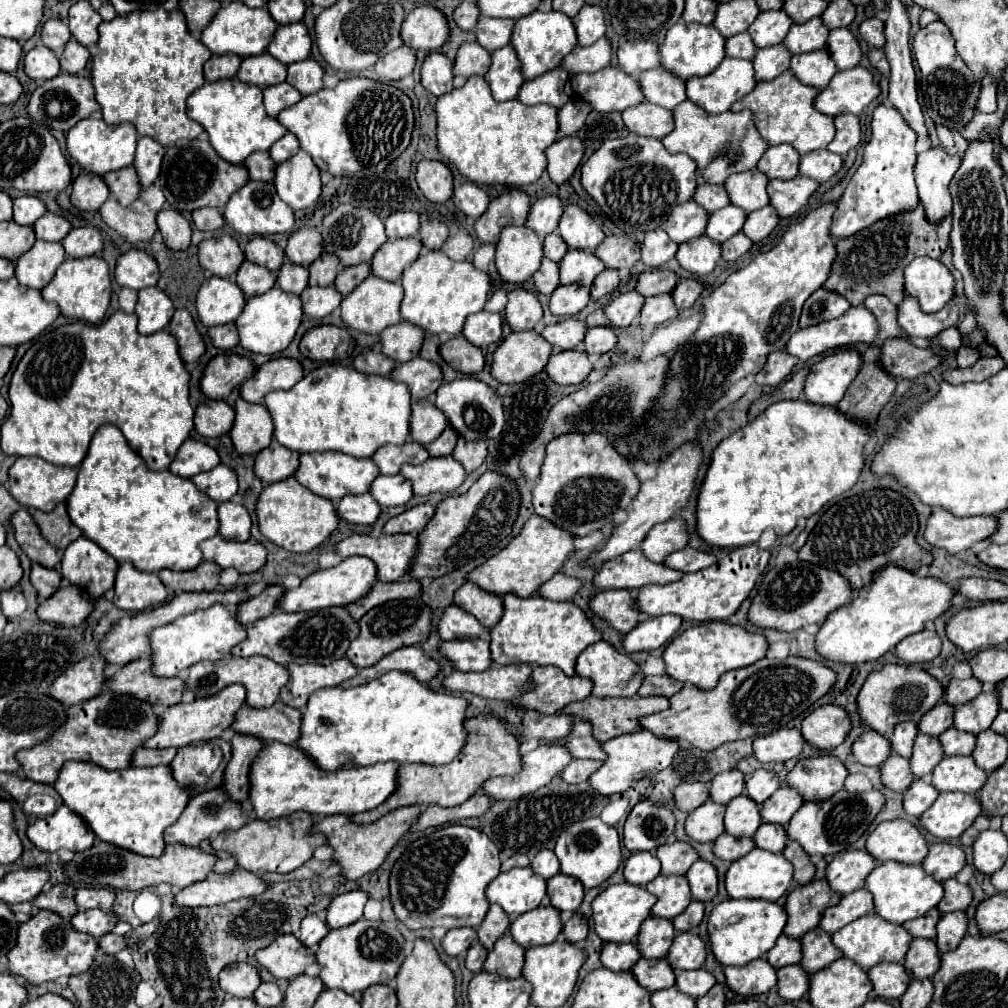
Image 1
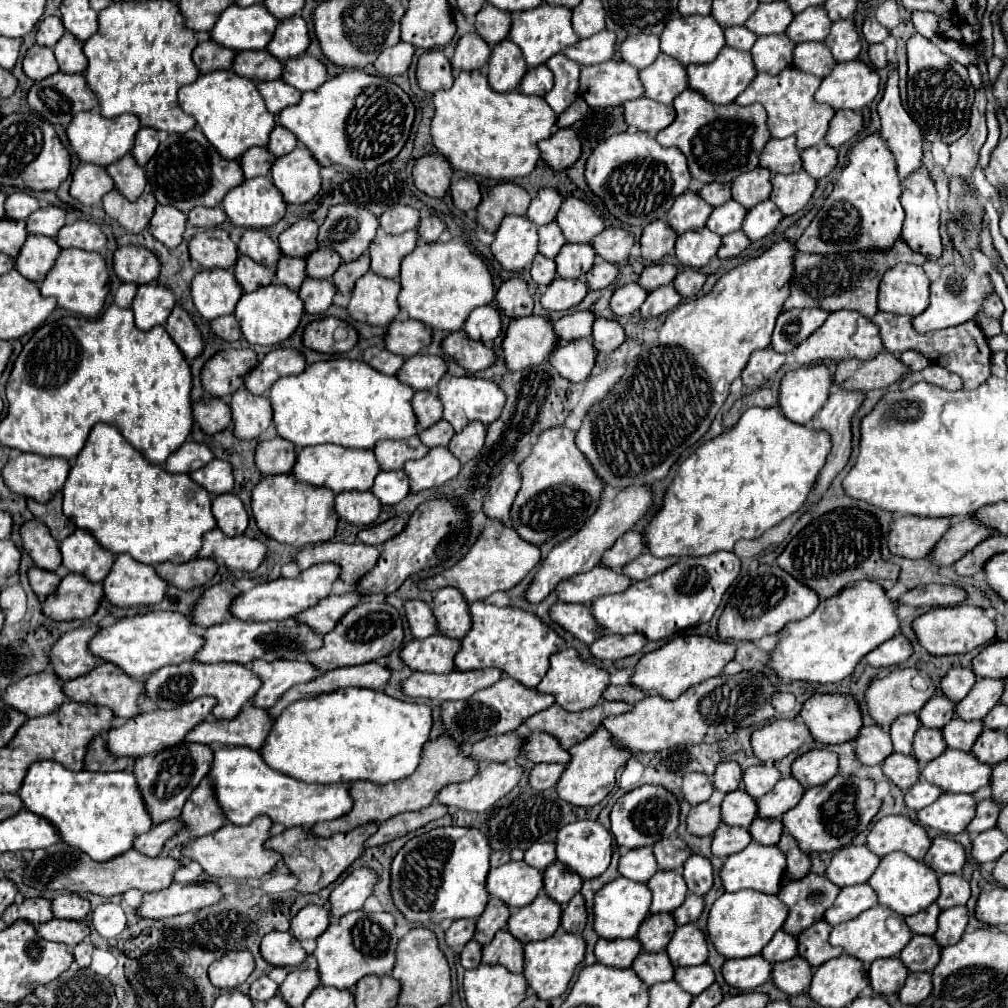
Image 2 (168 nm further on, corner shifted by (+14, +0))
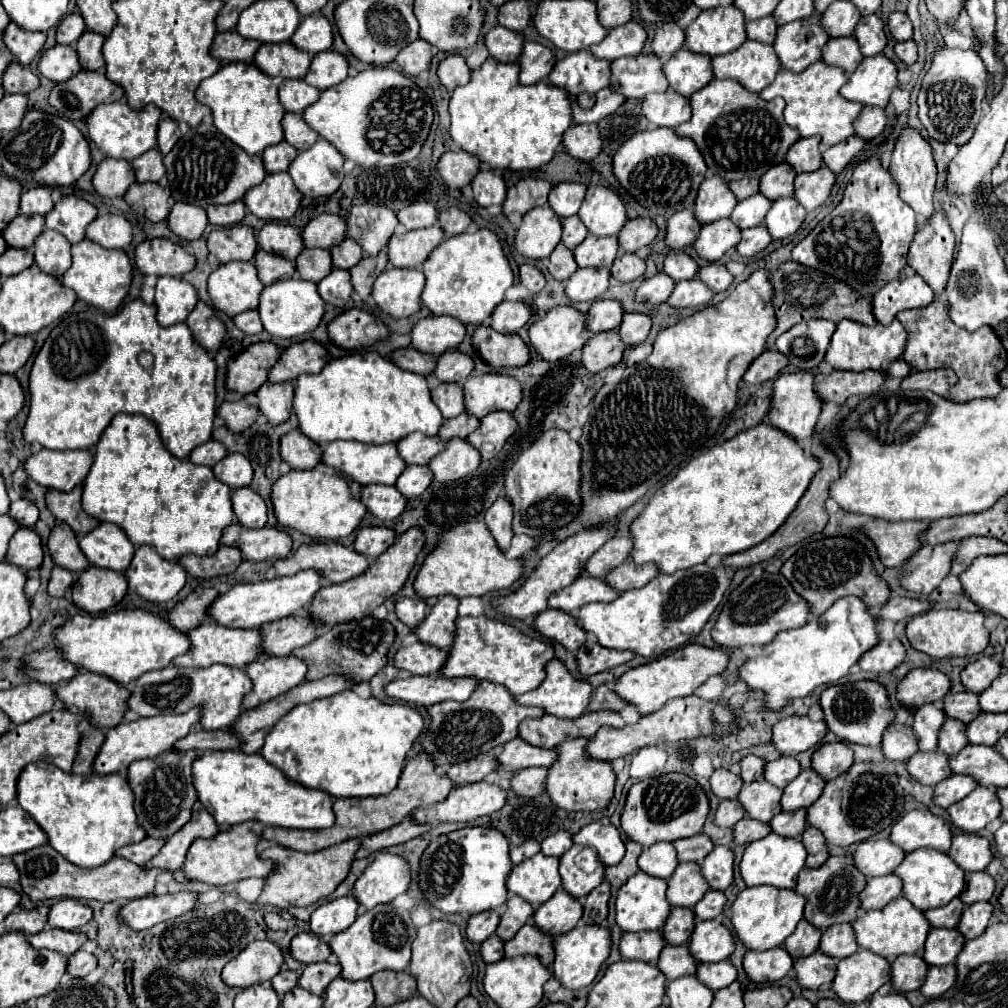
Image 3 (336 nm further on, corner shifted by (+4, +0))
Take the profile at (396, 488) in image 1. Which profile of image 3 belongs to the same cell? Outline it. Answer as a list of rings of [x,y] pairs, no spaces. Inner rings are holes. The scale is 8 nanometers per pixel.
[[[406,466],[406,470],[396,480],[396,488],[406,498],[414,498],[420,496],[430,482],[432,482],[432,472],[428,466]]]

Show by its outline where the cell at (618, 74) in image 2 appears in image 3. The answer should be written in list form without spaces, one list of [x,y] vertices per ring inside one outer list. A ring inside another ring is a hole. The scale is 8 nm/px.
[[[654,54],[618,58],[610,64],[610,90],[626,98],[644,98],[652,92],[666,92],[668,82],[662,74],[662,62]]]

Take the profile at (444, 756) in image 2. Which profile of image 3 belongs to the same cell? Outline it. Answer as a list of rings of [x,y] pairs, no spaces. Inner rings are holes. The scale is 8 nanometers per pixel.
[[[420,752],[416,758],[408,760],[404,766],[404,772],[400,776],[400,784],[388,794],[388,796],[368,796],[368,798],[344,798],[334,802],[334,814],[336,824],[326,830],[294,830],[294,828],[276,828],[266,826],[262,832],[262,838],[276,840],[280,846],[300,850],[300,852],[316,852],[322,848],[328,848],[332,844],[338,844],[348,838],[362,838],[374,832],[380,832],[384,828],[390,828],[412,814],[412,810],[434,804],[438,800],[444,800],[454,790],[454,784],[448,776],[436,772],[436,764],[432,756],[426,752]]]

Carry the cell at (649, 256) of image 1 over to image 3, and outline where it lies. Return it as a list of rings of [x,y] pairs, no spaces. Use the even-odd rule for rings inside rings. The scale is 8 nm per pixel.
[[[692,210],[676,212],[668,218],[664,244],[670,250],[682,250],[690,246],[692,240],[696,240],[698,232],[700,232],[700,222],[696,222],[696,218],[692,216]]]

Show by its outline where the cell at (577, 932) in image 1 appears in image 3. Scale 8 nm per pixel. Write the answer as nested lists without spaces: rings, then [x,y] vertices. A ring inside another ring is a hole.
[[[602,882],[596,890],[592,890],[584,900],[584,924],[602,924],[608,916],[608,898],[610,898],[610,884]]]

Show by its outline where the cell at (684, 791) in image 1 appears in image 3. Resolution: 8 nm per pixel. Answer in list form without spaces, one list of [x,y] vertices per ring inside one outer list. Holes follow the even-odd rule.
[[[714,770],[712,776],[710,776],[710,790],[720,798],[720,800],[726,800],[726,798],[736,798],[738,792],[742,788],[742,780],[740,776],[732,774],[730,770]]]

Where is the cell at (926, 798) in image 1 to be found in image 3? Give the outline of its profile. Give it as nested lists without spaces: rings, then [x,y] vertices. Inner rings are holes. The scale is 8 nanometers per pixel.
[[[948,776],[946,780],[942,780],[940,784],[934,786],[934,804],[942,806],[942,808],[948,808],[950,804],[962,800],[964,796],[968,796],[978,784],[972,782],[970,776]]]

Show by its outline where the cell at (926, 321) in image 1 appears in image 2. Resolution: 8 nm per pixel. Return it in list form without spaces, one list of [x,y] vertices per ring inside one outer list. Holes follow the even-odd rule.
[[[952,262],[952,264],[944,266],[940,278],[932,282],[932,302],[920,316],[916,316],[912,320],[912,324],[918,332],[932,332],[932,330],[942,330],[942,328],[964,324],[968,320],[976,318],[976,314],[982,308],[982,302],[992,292],[994,292],[994,284],[990,280],[990,274],[978,276],[974,272],[974,266]]]

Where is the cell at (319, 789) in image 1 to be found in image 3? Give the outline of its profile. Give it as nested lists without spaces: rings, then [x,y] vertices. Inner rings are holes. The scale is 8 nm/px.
[[[240,750],[204,752],[194,764],[194,784],[198,800],[208,808],[218,826],[234,826],[248,820],[258,820],[264,826],[316,830],[330,828],[336,820],[332,804],[334,796],[328,792],[306,788],[288,780],[280,768],[268,764],[262,754],[246,754]]]

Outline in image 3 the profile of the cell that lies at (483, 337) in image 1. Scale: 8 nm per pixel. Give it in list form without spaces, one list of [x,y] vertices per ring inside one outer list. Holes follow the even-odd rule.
[[[500,302],[492,312],[490,326],[500,334],[516,334],[532,316],[532,308],[524,302]]]

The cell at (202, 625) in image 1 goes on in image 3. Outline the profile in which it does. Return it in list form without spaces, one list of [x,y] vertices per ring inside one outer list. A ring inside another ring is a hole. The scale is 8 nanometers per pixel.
[[[116,610],[102,616],[78,614],[70,618],[54,634],[56,646],[62,648],[64,658],[68,658],[78,668],[104,674],[122,686],[138,680],[142,674],[166,668],[176,656],[190,650],[188,634],[176,630],[166,618],[160,618],[146,610]]]

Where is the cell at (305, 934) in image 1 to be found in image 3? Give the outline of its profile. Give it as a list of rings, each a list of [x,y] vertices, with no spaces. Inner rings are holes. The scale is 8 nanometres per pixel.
[[[354,896],[334,898],[332,902],[326,902],[312,912],[310,932],[316,936],[338,934],[356,920],[356,910],[358,906],[356,906]]]

